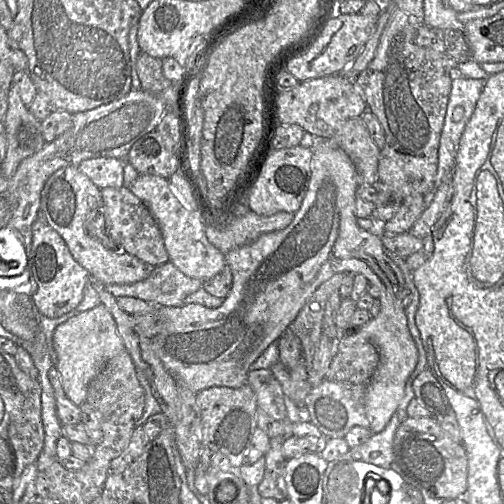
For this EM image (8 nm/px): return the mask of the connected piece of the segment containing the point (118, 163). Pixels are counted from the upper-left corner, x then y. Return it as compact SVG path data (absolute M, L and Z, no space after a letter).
M94 158L82 161L77 169L100 189L124 186L124 160Z

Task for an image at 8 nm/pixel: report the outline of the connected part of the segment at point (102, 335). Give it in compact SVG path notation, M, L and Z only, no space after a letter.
M100 304L93 309L79 312L58 325L53 333L57 353L55 365L66 396L77 406L85 402L90 382L105 364L124 350L117 325L108 309Z

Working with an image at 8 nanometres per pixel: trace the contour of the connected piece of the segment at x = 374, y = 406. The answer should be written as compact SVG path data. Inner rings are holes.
M315 136L309 187L291 224L285 229L265 233L254 242L225 254L226 263L232 270L233 284L221 306L209 308L198 303L162 306L127 296L117 297L116 302L120 309L130 315L159 313L163 316L164 327L151 339L152 350L180 385L198 393L211 387L238 388L247 384L251 365L288 330L308 298L322 283L337 273L361 274L380 292L379 314L357 329L376 346L379 353L377 368L365 392L365 410L370 430L379 433L397 411L405 395L407 381L418 363L418 348L408 329L404 312L412 292L418 291L413 280L413 270L405 259L391 255L384 248L379 226L375 230L364 230L358 226L355 215L357 171L350 157L326 139L329 138Z

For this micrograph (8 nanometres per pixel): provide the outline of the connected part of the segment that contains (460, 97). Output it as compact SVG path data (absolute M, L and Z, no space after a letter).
M461 77L452 80L443 131L439 145L439 162L435 188L452 174L463 131L485 85L484 79Z

